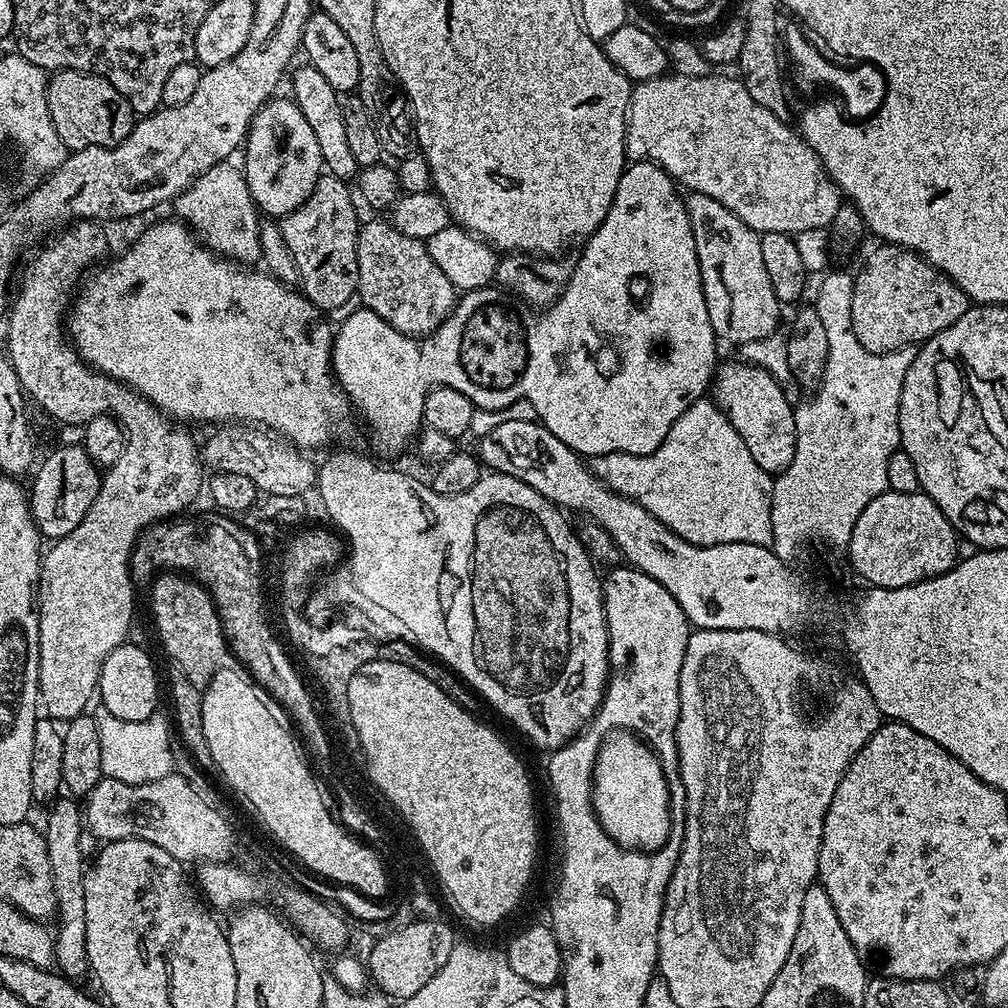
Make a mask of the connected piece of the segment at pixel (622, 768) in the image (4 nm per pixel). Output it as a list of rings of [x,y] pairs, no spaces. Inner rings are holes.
[[[619,730],[605,737],[592,775],[592,808],[612,840],[636,851],[663,848],[671,839],[670,795],[660,760],[640,737]]]

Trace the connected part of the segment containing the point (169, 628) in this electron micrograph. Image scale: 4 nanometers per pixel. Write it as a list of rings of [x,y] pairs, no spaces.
[[[180,574],[157,579],[152,586],[152,616],[156,619],[156,632],[164,643],[165,654],[173,660],[171,663],[175,667],[182,670],[182,674],[186,674],[186,678],[190,678],[190,682],[194,682],[196,688],[207,688],[214,674],[225,663],[226,657],[226,641],[220,629],[220,615],[208,591],[201,588],[197,581]]]

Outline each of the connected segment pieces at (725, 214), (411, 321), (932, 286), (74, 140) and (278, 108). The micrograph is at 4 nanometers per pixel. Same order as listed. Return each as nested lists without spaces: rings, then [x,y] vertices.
[[[688,192],[684,205],[690,214],[702,274],[700,291],[706,294],[706,310],[710,310],[710,322],[717,337],[739,346],[772,336],[781,327],[782,305],[770,284],[766,265],[762,263],[761,233],[746,226],[746,222],[742,222],[738,214],[726,210],[722,202],[701,192]]]
[[[387,219],[372,220],[363,225],[358,238],[358,297],[363,307],[369,308],[378,318],[382,318],[394,330],[407,336],[422,337],[440,325],[451,314],[458,299],[457,289],[453,288],[450,278],[438,270],[434,258],[430,258],[427,243],[418,238],[402,234]]]
[[[881,243],[879,247],[880,249],[865,262],[864,269],[860,273],[857,271],[854,276],[856,285],[854,286],[854,298],[852,299],[852,325],[854,326],[854,334],[858,338],[858,342],[862,342],[862,346],[866,350],[871,352],[893,352],[899,348],[919,345],[921,342],[929,340],[934,334],[946,330],[946,326],[958,322],[958,318],[962,318],[962,314],[966,314],[966,310],[970,306],[969,298],[946,273],[939,272],[930,261],[923,260],[917,252],[912,252],[909,248],[886,243]]]
[[[62,70],[48,76],[48,105],[50,118],[54,122],[54,130],[58,130],[58,138],[62,138],[65,149],[77,152],[90,146],[112,148],[122,142],[132,132],[134,113],[130,102],[110,86],[110,82],[93,72],[79,72],[78,70]]]
[[[273,98],[257,110],[242,145],[242,156],[243,152],[242,171],[252,201],[263,215],[265,212],[275,218],[283,218],[298,210],[298,206],[314,194],[314,186],[318,186],[325,171],[318,138],[314,138],[310,122],[302,118],[302,110],[291,98]]]

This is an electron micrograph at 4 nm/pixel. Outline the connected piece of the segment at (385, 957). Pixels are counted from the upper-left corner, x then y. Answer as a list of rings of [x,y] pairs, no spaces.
[[[443,919],[412,920],[401,923],[400,928],[392,934],[382,937],[367,950],[366,967],[371,983],[393,1001],[399,1002],[418,994],[450,958],[454,943],[452,928],[443,924]]]

